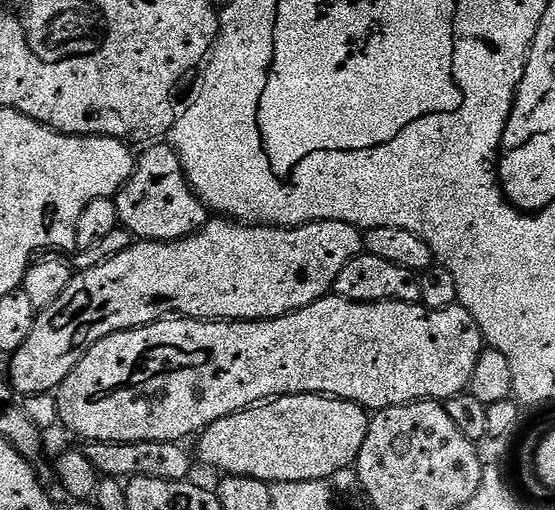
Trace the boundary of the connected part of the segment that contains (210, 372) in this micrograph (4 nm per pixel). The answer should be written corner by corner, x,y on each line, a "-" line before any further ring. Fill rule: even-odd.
329,293
323,299
314,301
297,311
291,311
277,319
245,319
243,321
209,321
207,319
189,319
187,317
169,317
156,323
147,323
145,327
135,327
129,331
119,331
110,337
102,337
74,365
72,372
62,381
55,392
56,411
60,419
84,441
94,443
137,443
138,441
166,441
180,443
191,437
199,436
205,427
214,425
234,413
255,407
269,400
281,399
284,395
326,395
333,399
345,399
357,403
369,412
385,411
398,405
421,401
443,401
463,395
468,391
474,377
474,365
485,351
484,334
478,329
478,321
459,305
446,309
430,309
423,303
403,303
393,299
384,299
380,303
356,303
353,299
343,299
341,295

